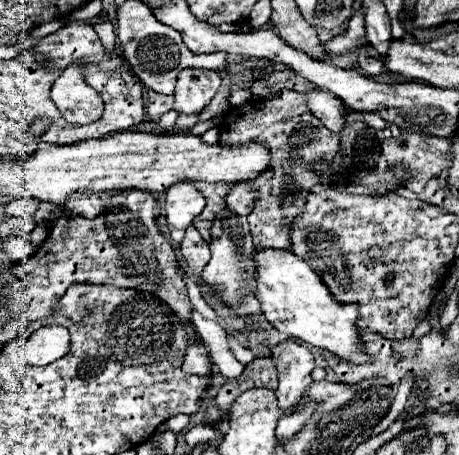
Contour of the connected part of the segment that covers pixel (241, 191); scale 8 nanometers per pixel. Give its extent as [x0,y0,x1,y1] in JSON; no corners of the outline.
[227,186,255,214]

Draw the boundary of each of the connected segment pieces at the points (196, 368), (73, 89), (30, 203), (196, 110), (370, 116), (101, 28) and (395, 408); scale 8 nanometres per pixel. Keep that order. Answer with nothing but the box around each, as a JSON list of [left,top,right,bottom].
[[183,340,215,378],[51,60,103,124],[5,198,37,218],[175,70,221,114],[362,112,391,129],[91,16,115,52],[369,376,413,436]]

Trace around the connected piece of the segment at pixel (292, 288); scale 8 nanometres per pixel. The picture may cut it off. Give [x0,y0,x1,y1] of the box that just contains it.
[255,250,371,364]

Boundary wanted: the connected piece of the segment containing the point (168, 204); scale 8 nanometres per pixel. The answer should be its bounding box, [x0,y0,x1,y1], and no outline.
[165,184,205,228]

